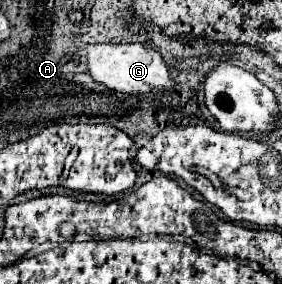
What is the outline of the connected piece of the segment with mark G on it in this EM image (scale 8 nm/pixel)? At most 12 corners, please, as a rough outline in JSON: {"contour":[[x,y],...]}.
{"contour":[[141,43],[85,47],[87,73],[119,93],[173,89]]}

